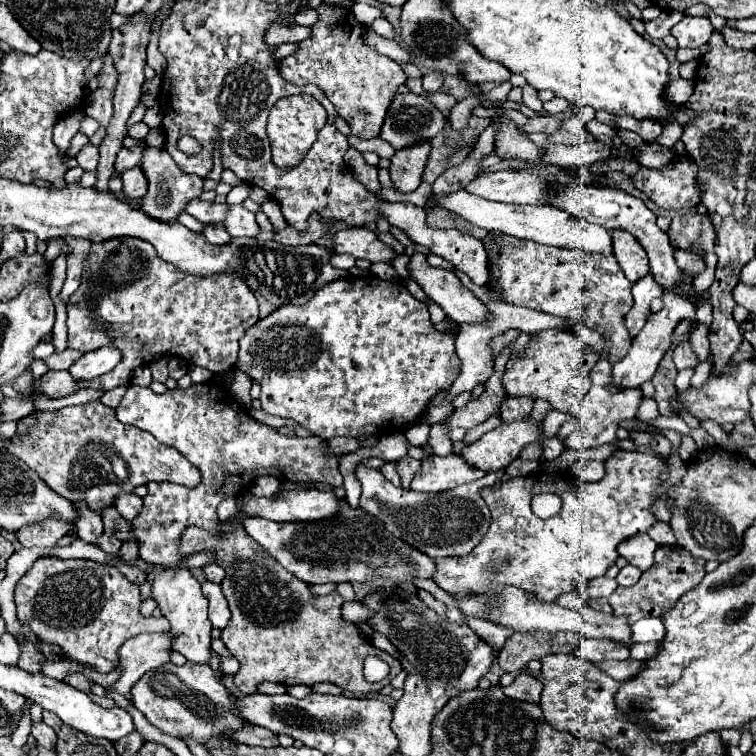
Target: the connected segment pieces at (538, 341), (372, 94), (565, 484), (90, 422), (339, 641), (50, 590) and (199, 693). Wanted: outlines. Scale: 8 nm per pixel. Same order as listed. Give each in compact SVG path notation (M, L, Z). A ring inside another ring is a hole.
M546 329L540 331L532 339L532 347L524 353L526 357L518 359L512 367L506 367L502 383L508 395L520 397L534 397L534 399L548 399L548 403L558 411L570 411L570 405L588 393L592 379L590 379L590 365L584 365L586 351L590 349L584 341L568 331L568 329Z
M318 5L318 23L312 25L312 37L298 43L298 51L280 61L282 77L292 85L318 85L344 117L352 135L360 139L374 139L380 135L388 105L396 89L406 81L404 71L390 57L378 55L362 41L364 25L360 25L350 9Z
M614 451L610 459L606 459L606 475L596 481L580 481L576 477L564 479L562 475L548 473L532 473L526 477L508 479L500 485L500 489L486 487L482 491L484 501L492 513L492 523L488 533L482 537L482 541L472 549L470 555L464 555L464 559L436 559L436 583L446 589L452 595L458 595L460 591L488 591L488 587L502 587L502 585L514 585L524 591L532 591L536 599L552 601L558 599L562 593L572 589L582 589L590 579L606 575L608 567L612 567L618 559L618 543L622 543L628 537L634 537L638 533L646 533L654 523L658 523L656 515L650 511L652 505L660 499L656 493L658 487L662 487L662 467L664 459L652 453L636 453L636 451ZM538 493L556 493L562 499L562 509L558 515L538 521L538 517L530 509L530 501Z
M98 401L64 407L54 413L36 411L18 421L18 431L6 447L36 471L52 491L72 503L86 501L96 513L114 505L120 493L132 493L150 481L174 481L188 487L200 481L200 471L184 455L142 429L120 423L116 411Z
M230 519L230 521L220 521L218 531L206 531L202 527L188 527L184 529L184 535L180 537L178 551L182 557L196 555L196 553L214 553L214 563L220 565L226 573L222 581L222 593L228 599L232 619L222 631L222 641L226 647L232 651L232 655L240 661L240 671L234 675L234 685L242 693L256 693L256 685L262 681L272 681L272 683L282 683L282 685L314 685L320 681L334 683L346 691L352 693L374 693L386 687L400 671L402 665L388 653L376 649L370 639L358 629L356 623L350 623L342 619L342 599L340 593L334 591L330 595L318 597L312 595L310 585L304 583L302 579L294 577L290 571L286 571L264 547L260 547L240 525L240 521ZM366 655L376 655L384 659L390 665L390 673L386 679L378 683L368 683L362 675L362 663Z
M58 557L38 559L32 565L32 569L16 583L14 601L16 601L18 619L26 623L42 641L60 645L68 657L94 667L98 673L110 673L116 667L116 651L126 639L140 633L170 631L168 619L144 617L140 613L142 597L140 597L140 587L136 583L128 581L116 567L102 565L88 559L58 559Z
M186 661L182 667L172 663L164 663L152 671L148 671L136 685L132 687L132 703L142 715L158 727L162 733L172 735L176 739L192 737L210 753L210 739L230 739L240 727L248 725L248 721L238 713L236 695L224 685L224 681L216 675L210 665L200 665Z

